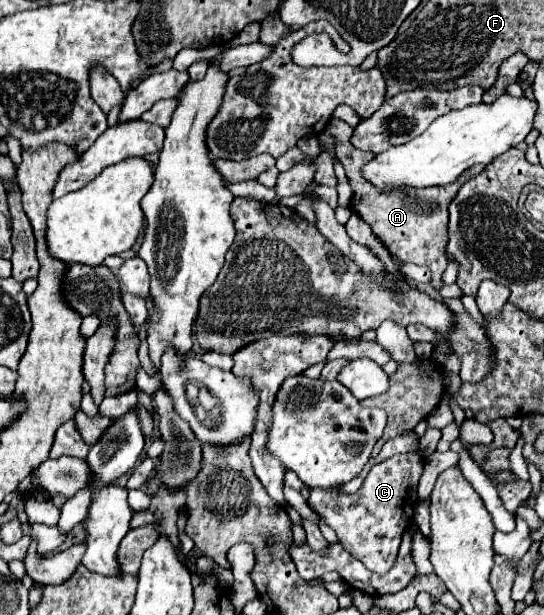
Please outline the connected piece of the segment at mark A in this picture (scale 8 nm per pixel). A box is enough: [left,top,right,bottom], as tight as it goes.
[327,119,475,283]

